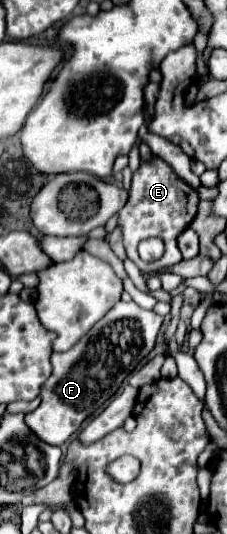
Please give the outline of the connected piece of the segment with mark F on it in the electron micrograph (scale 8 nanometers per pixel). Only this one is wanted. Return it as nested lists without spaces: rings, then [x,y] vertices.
[[[119,301],[73,349],[53,353],[53,373],[41,387],[41,405],[25,415],[25,423],[31,431],[49,445],[63,445],[91,413],[113,397],[133,367],[137,367],[151,353],[161,323],[161,315],[145,311],[133,301]]]

